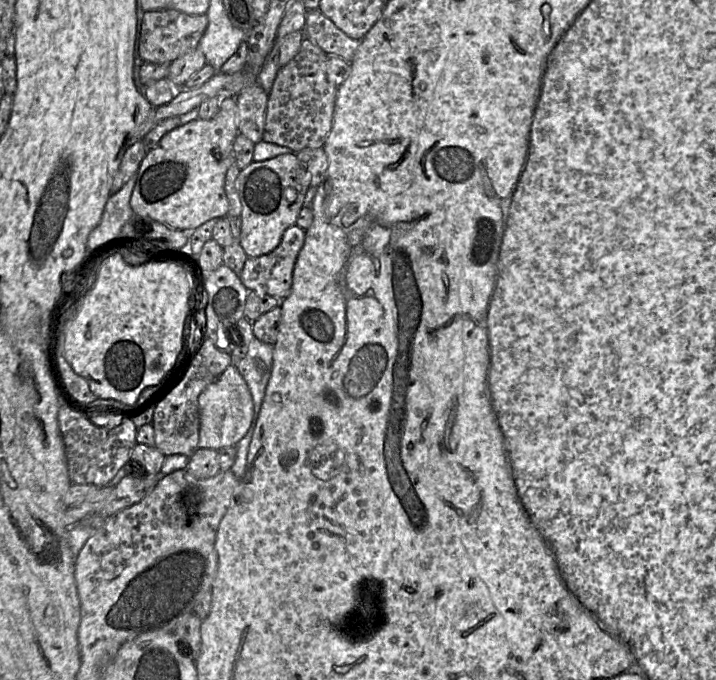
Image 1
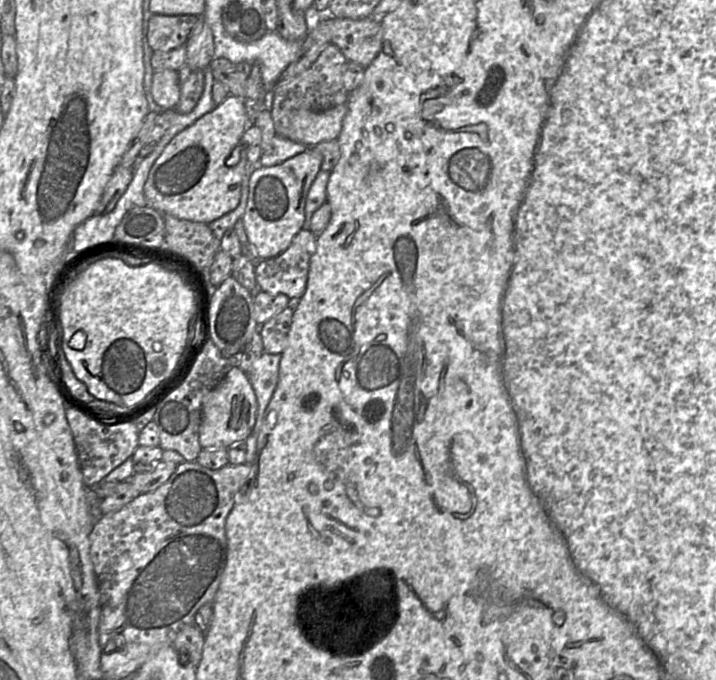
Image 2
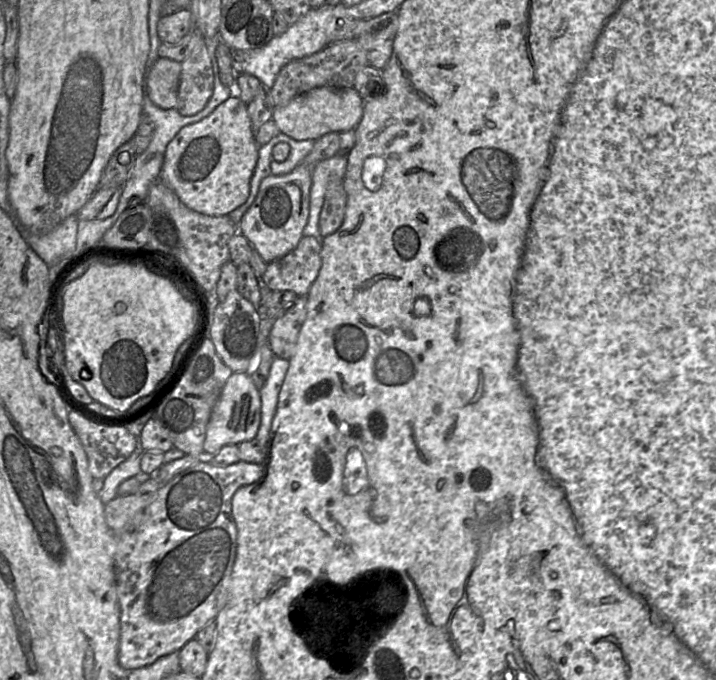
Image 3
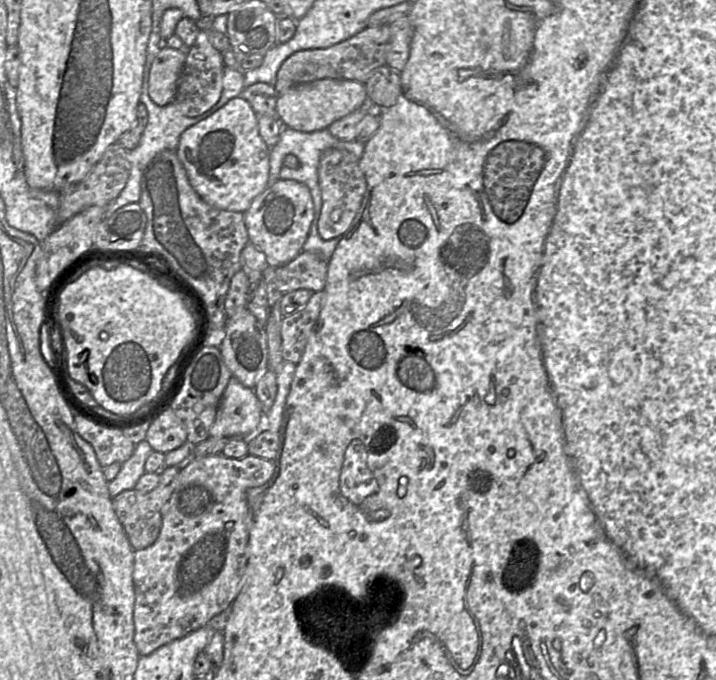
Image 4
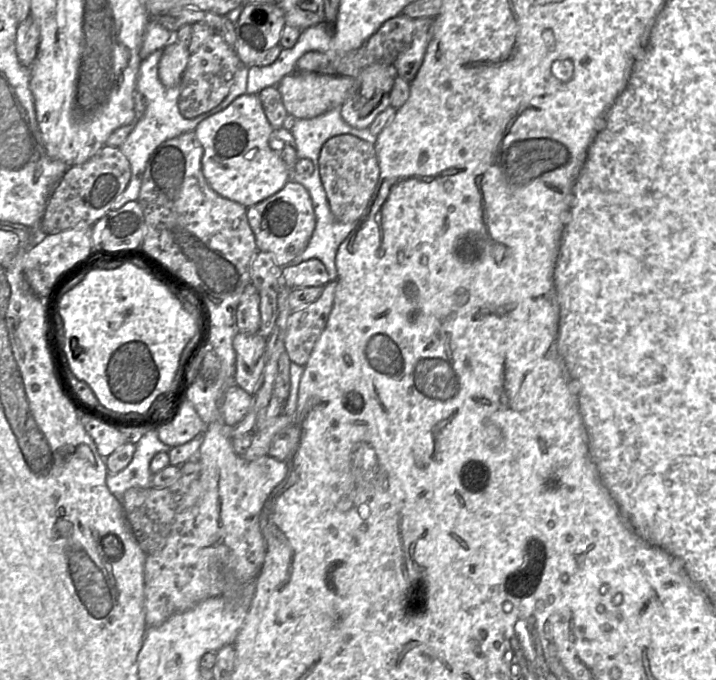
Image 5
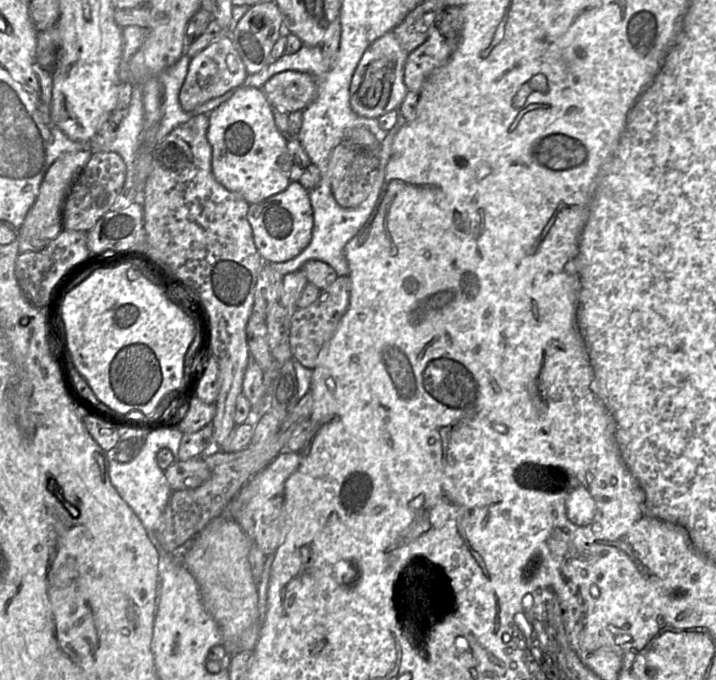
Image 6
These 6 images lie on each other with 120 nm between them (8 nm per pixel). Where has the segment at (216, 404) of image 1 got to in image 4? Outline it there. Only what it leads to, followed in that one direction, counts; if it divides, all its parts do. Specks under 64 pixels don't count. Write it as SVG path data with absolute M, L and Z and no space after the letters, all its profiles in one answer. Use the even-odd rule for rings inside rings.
M232 376L223 392L208 438L250 438L261 427L262 409L254 389L244 386Z

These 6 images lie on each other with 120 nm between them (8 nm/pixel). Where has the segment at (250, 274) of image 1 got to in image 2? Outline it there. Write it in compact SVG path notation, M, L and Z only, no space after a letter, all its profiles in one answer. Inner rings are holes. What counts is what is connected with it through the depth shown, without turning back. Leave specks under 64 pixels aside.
M301 229L284 252L259 260L255 265L258 289L270 294L285 294L292 301L299 300L306 289L316 239L310 230Z

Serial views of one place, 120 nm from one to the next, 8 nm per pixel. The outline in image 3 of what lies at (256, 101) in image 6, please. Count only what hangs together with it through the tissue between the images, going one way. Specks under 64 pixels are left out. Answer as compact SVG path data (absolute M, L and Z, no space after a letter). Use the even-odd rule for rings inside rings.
M229 97L208 116L179 130L167 145L160 178L191 210L208 216L228 215L249 197L258 149L247 104Z

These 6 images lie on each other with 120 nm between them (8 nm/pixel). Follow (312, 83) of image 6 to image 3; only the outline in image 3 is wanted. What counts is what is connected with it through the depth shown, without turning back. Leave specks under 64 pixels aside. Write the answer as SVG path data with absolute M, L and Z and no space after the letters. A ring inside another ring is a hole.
M321 86L291 99L283 106L273 109L272 120L281 133L294 140L317 140L330 132L342 133L355 129L363 113L363 99L353 88Z

